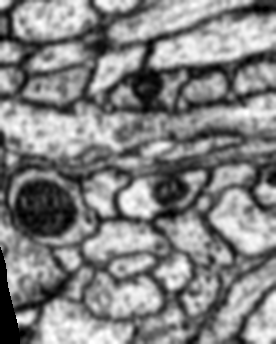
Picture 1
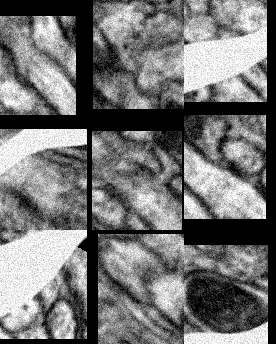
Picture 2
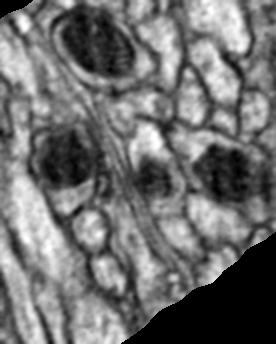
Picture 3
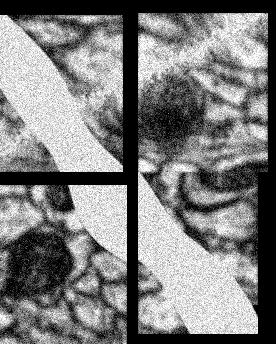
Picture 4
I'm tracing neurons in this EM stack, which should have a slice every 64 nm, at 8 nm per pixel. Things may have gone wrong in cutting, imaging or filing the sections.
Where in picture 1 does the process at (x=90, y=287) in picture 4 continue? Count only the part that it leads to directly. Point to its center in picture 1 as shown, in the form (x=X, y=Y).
(x=173, y=274)

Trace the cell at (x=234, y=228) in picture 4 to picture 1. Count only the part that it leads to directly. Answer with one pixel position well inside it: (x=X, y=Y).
(x=120, y=237)

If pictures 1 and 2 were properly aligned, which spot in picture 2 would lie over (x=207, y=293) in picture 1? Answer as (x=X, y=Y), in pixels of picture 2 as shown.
(x=67, y=328)

